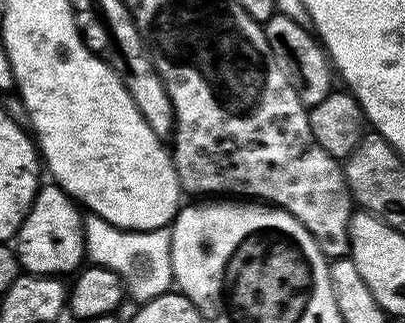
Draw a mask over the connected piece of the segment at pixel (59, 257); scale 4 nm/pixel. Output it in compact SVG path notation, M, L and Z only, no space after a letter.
M56 183L49 184L43 184L39 188L21 227L18 228L18 263L30 275L66 275L62 273L70 272L73 274L86 257L84 217L83 214L78 214L79 206L69 193L64 192Z

